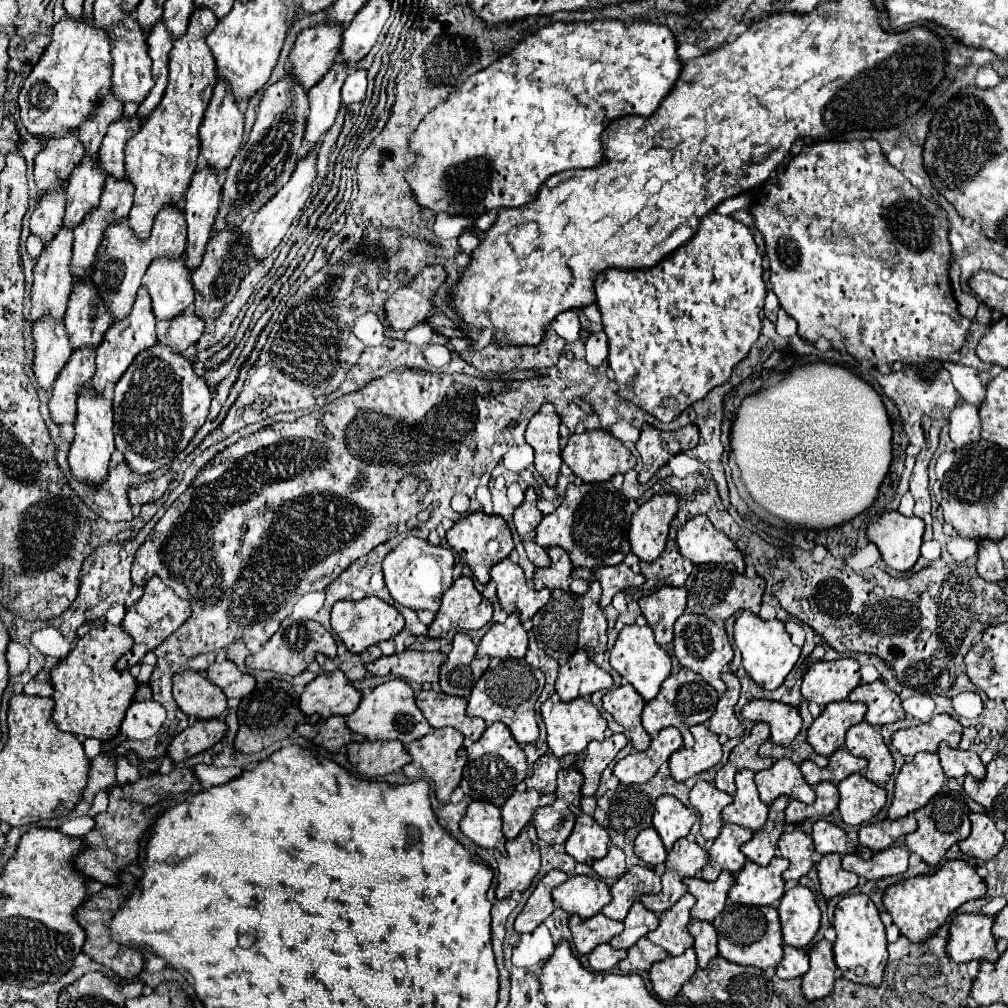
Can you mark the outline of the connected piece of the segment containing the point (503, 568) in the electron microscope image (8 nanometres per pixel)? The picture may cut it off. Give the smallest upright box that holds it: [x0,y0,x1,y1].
[491,558,549,622]

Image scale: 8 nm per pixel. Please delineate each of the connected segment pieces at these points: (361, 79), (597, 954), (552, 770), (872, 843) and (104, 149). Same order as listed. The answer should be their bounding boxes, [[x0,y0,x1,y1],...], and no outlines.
[[341,70,367,104],[589,944,627,972],[525,754,561,794],[859,816,917,852],[99,116,141,178]]

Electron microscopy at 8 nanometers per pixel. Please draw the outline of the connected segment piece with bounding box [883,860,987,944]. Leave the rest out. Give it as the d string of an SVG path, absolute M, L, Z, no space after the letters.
M949 860L933 874L915 876L889 886L885 890L883 904L893 918L893 924L899 928L901 936L919 944L935 934L945 924L949 914L953 914L961 904L975 898L985 898L985 890L987 886L977 876L973 866L969 866L965 860Z

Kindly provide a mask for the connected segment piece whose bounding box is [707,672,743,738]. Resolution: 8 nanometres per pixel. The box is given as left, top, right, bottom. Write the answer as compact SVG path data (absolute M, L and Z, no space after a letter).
M725 672L721 678L727 684L727 690L719 698L719 702L715 706L715 714L707 722L707 728L715 734L725 734L729 738L741 738L743 736L743 724L735 718L735 704L739 700L741 684L739 684L737 676L731 672Z

